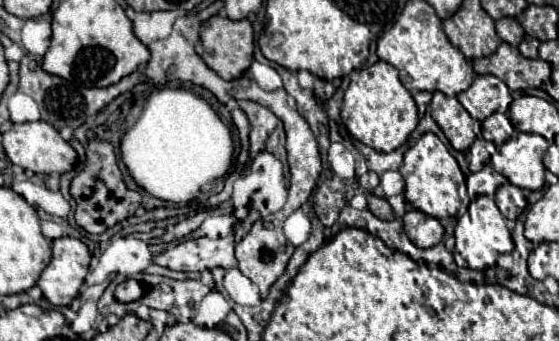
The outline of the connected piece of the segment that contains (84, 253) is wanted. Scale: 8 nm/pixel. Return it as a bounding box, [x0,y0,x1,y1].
[37,236,89,306]

